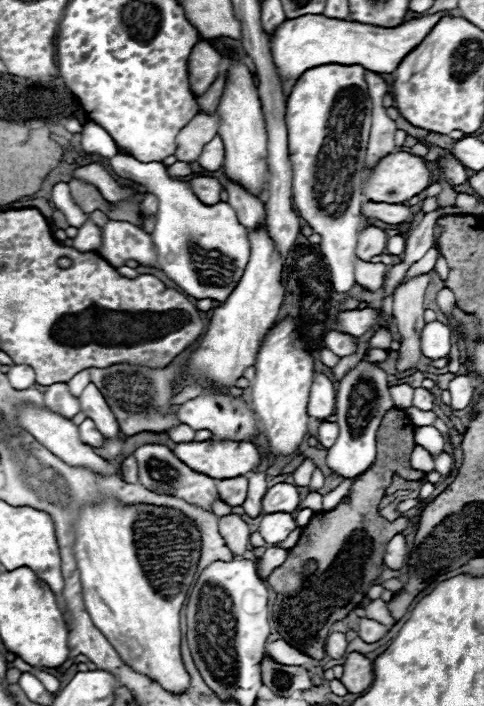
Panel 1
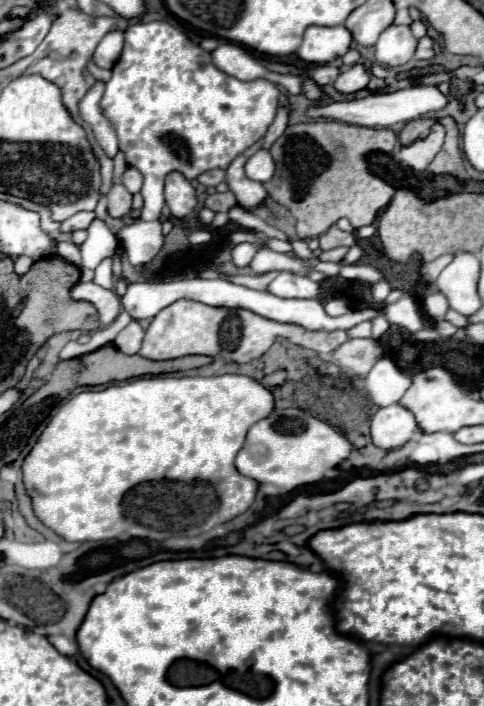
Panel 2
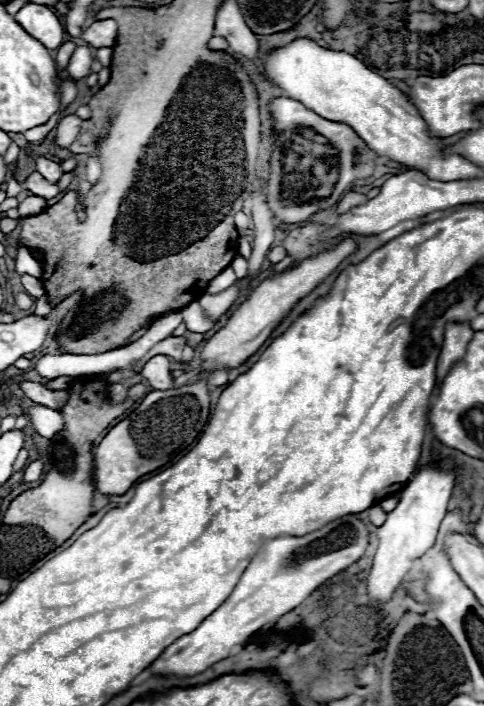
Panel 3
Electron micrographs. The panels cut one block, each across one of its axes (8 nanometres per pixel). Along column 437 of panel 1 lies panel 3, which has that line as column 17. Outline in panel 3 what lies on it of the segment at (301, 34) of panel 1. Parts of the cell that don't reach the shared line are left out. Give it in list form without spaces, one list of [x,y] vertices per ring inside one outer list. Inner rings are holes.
[[[26,4],[14,18],[32,38],[42,42],[48,50],[60,48],[64,30],[62,30],[62,24],[58,22],[56,14],[48,6]]]

